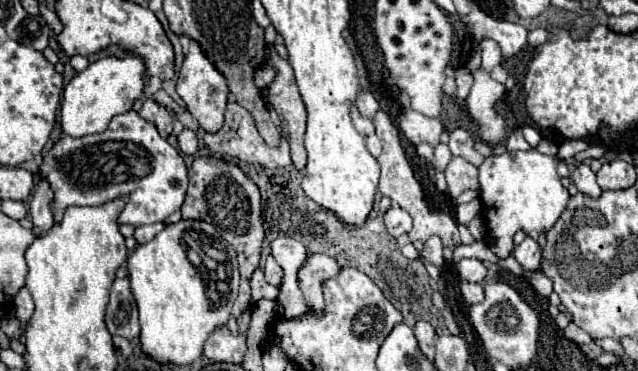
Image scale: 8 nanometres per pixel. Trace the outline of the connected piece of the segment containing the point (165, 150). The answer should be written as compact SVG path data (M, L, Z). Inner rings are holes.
M128 110L118 116L118 120L110 120L110 126L102 134L92 134L84 138L70 138L62 136L44 156L38 166L38 174L50 184L52 188L52 212L54 224L60 224L68 206L100 206L114 198L126 196L126 203L122 214L118 216L118 224L130 224L134 228L154 222L164 222L172 212L180 210L186 198L188 188L188 170L184 164L182 154L164 140L156 126L138 116L138 112Z

